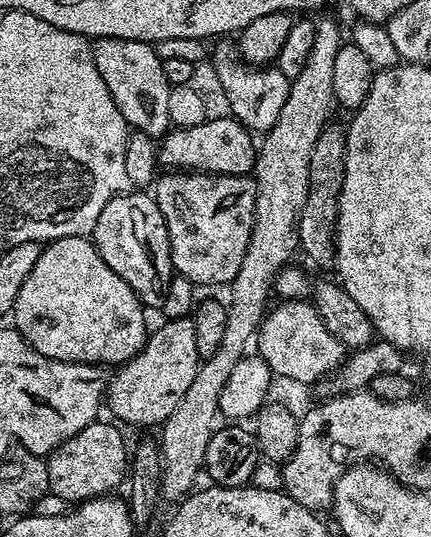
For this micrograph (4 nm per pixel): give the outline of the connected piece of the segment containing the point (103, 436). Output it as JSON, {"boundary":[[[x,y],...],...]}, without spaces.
{"boundary":[[[98,418],[93,423],[83,426],[83,430],[79,430],[79,434],[75,434],[75,438],[67,438],[67,442],[63,442],[54,452],[50,452],[45,460],[49,492],[68,500],[70,505],[76,506],[82,500],[94,500],[97,496],[116,493],[118,491],[116,488],[120,484],[122,487],[123,481],[126,479],[127,448],[125,452],[125,436],[120,432],[122,429],[116,423],[104,419]]]}

